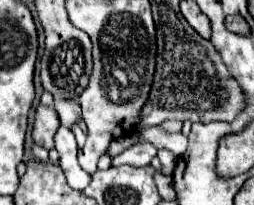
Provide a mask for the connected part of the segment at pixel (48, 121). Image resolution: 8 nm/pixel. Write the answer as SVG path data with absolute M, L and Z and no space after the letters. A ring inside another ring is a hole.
M38 105L36 117L34 117L34 127L32 127L32 139L34 143L42 145L44 149L54 147L54 133L60 127L60 121L56 117L56 111L44 105Z

